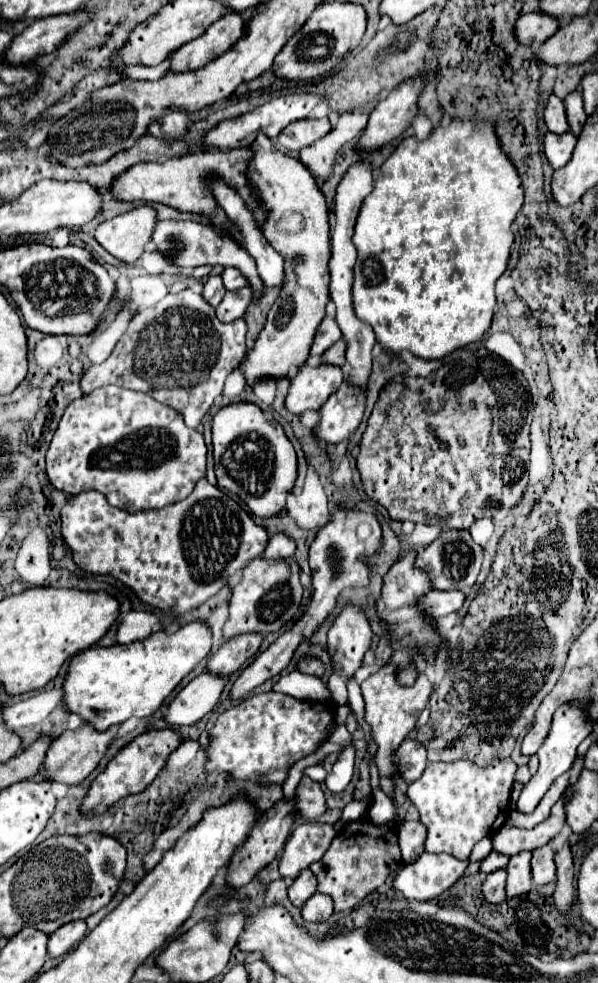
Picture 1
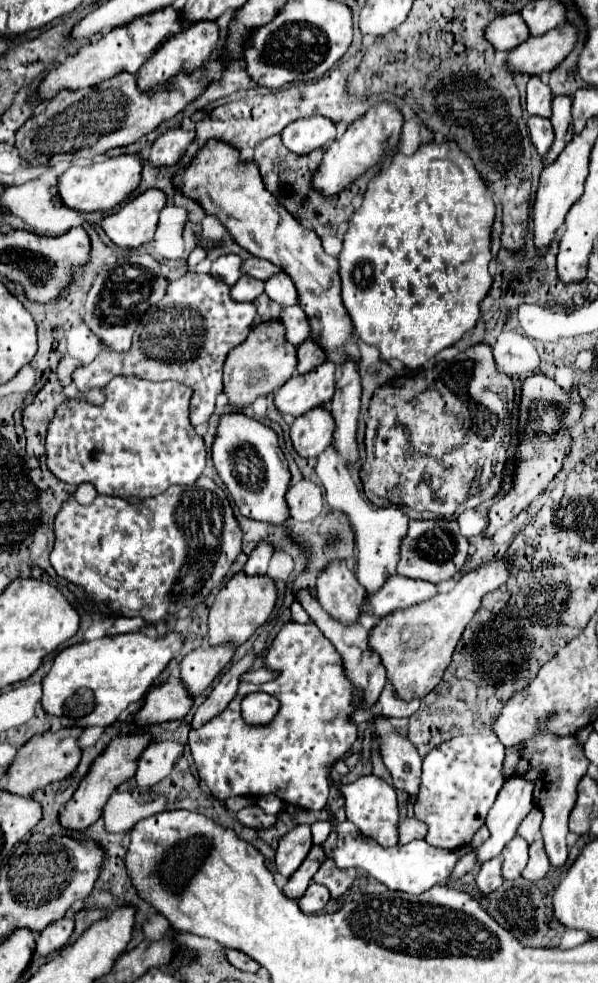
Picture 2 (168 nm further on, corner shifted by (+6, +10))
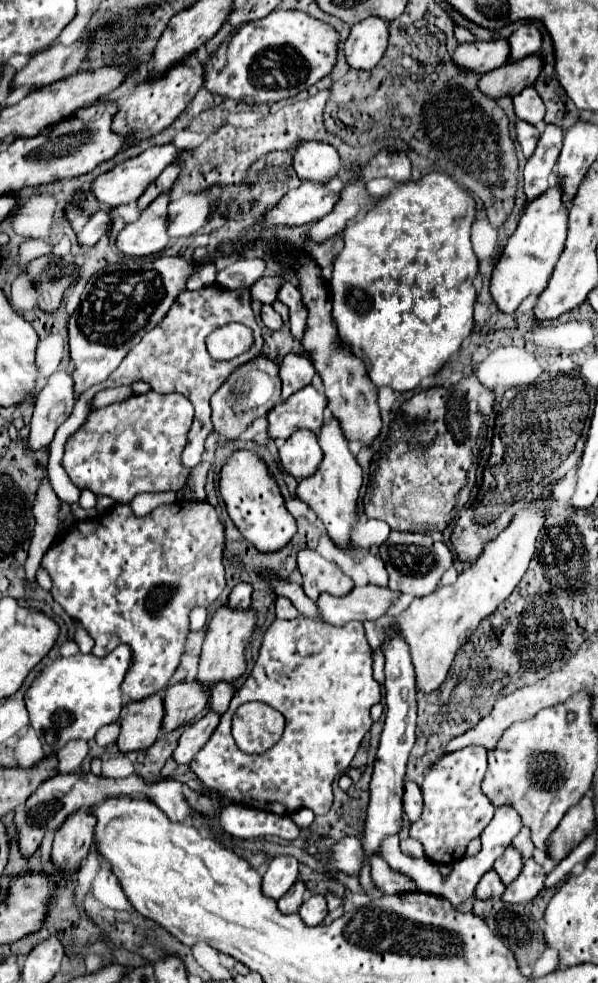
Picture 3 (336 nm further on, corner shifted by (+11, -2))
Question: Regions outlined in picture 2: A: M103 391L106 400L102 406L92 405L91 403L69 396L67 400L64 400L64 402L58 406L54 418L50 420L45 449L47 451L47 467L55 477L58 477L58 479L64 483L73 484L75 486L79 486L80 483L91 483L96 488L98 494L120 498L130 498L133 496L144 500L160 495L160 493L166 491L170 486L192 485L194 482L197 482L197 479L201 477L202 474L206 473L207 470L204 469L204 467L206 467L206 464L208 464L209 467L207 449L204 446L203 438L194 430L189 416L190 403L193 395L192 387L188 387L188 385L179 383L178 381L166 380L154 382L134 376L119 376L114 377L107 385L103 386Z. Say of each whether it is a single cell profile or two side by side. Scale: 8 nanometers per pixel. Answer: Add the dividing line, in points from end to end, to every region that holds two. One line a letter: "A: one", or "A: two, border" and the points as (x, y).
A: one

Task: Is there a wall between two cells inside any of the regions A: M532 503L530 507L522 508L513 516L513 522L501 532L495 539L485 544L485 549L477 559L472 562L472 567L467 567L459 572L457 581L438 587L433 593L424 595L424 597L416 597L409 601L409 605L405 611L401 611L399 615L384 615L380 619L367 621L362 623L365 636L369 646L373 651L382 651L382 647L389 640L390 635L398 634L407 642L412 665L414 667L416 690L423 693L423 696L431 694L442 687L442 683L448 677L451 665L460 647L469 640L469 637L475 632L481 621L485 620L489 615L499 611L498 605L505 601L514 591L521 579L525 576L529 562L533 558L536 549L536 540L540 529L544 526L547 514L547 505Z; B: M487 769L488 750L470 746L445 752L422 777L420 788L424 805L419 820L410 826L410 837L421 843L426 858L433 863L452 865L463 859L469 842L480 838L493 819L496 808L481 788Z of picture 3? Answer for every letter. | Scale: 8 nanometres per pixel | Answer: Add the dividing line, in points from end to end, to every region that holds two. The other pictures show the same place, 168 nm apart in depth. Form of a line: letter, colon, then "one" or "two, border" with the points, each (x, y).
A: one
B: one

